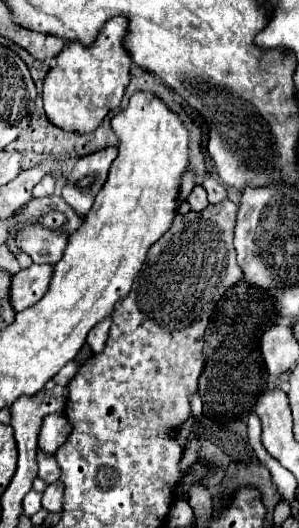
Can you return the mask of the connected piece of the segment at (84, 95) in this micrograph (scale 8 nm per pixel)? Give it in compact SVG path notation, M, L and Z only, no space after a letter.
M113 17L101 27L101 33L91 47L81 47L81 43L69 41L57 55L57 65L49 71L43 85L43 109L47 119L59 129L91 133L111 109L119 107L123 91L129 85L131 69L131 59L123 47L123 37L127 33L125 21L125 17Z

